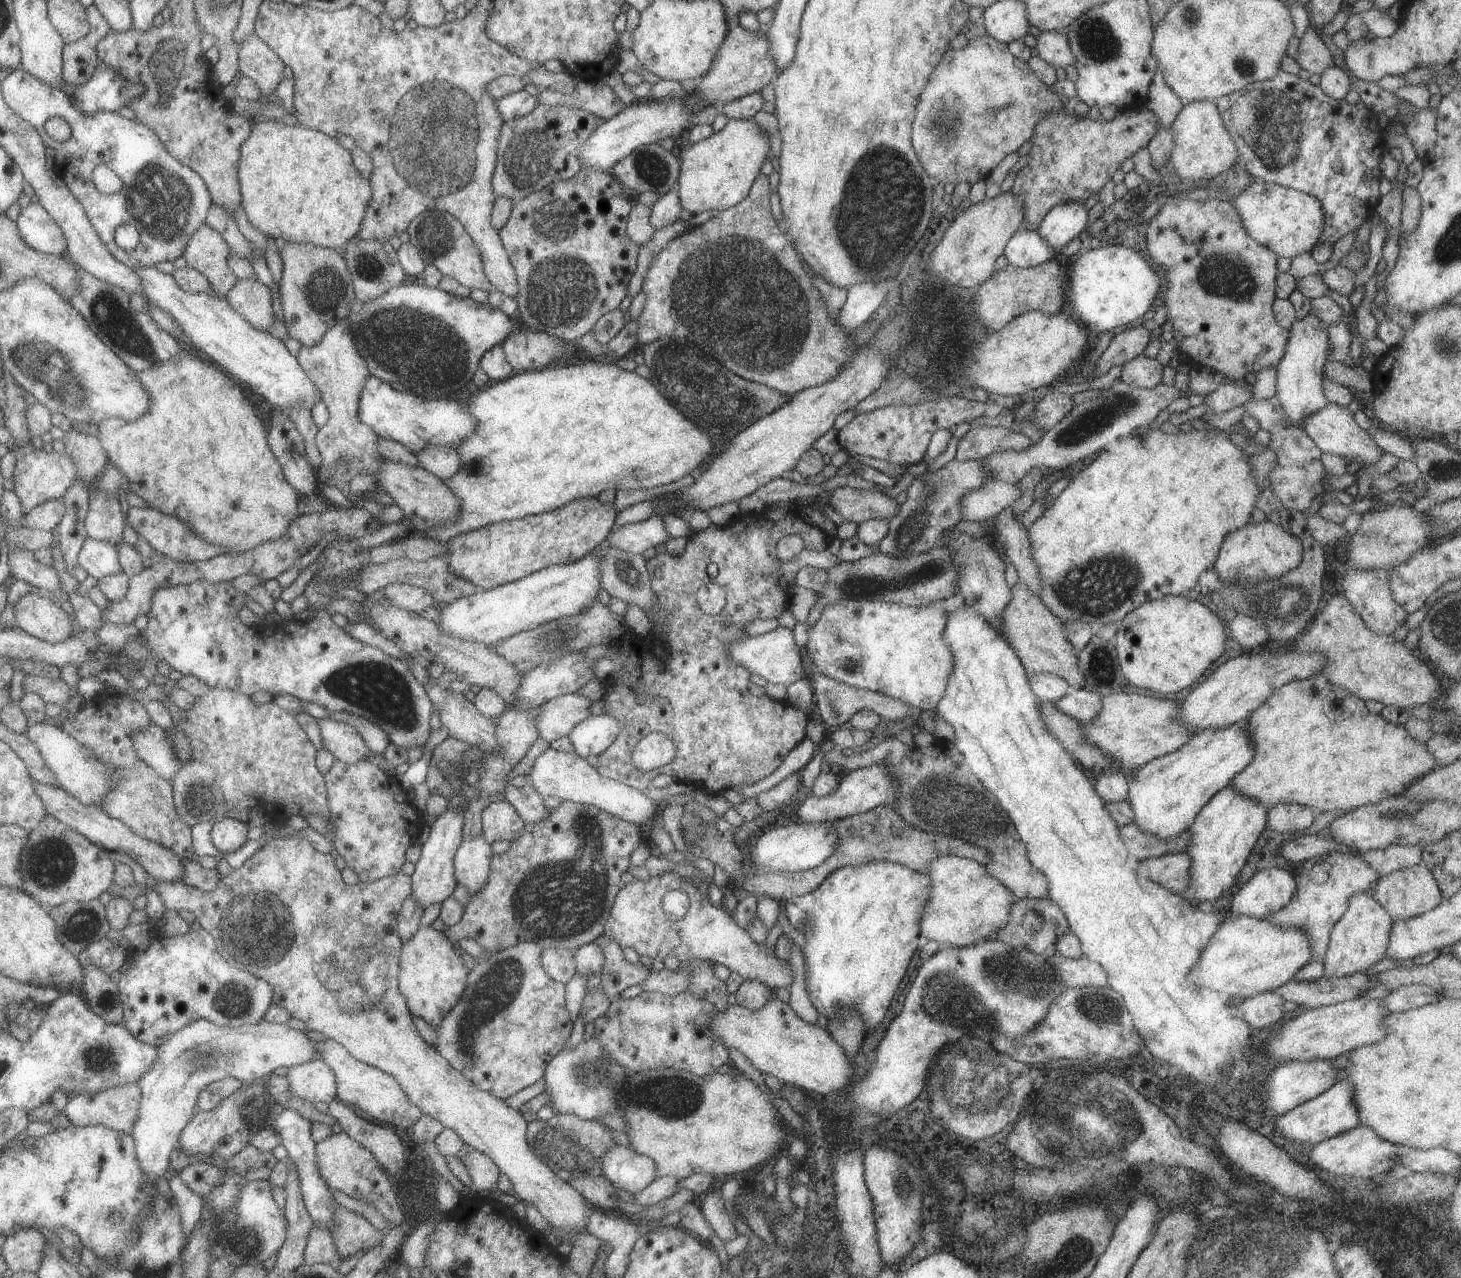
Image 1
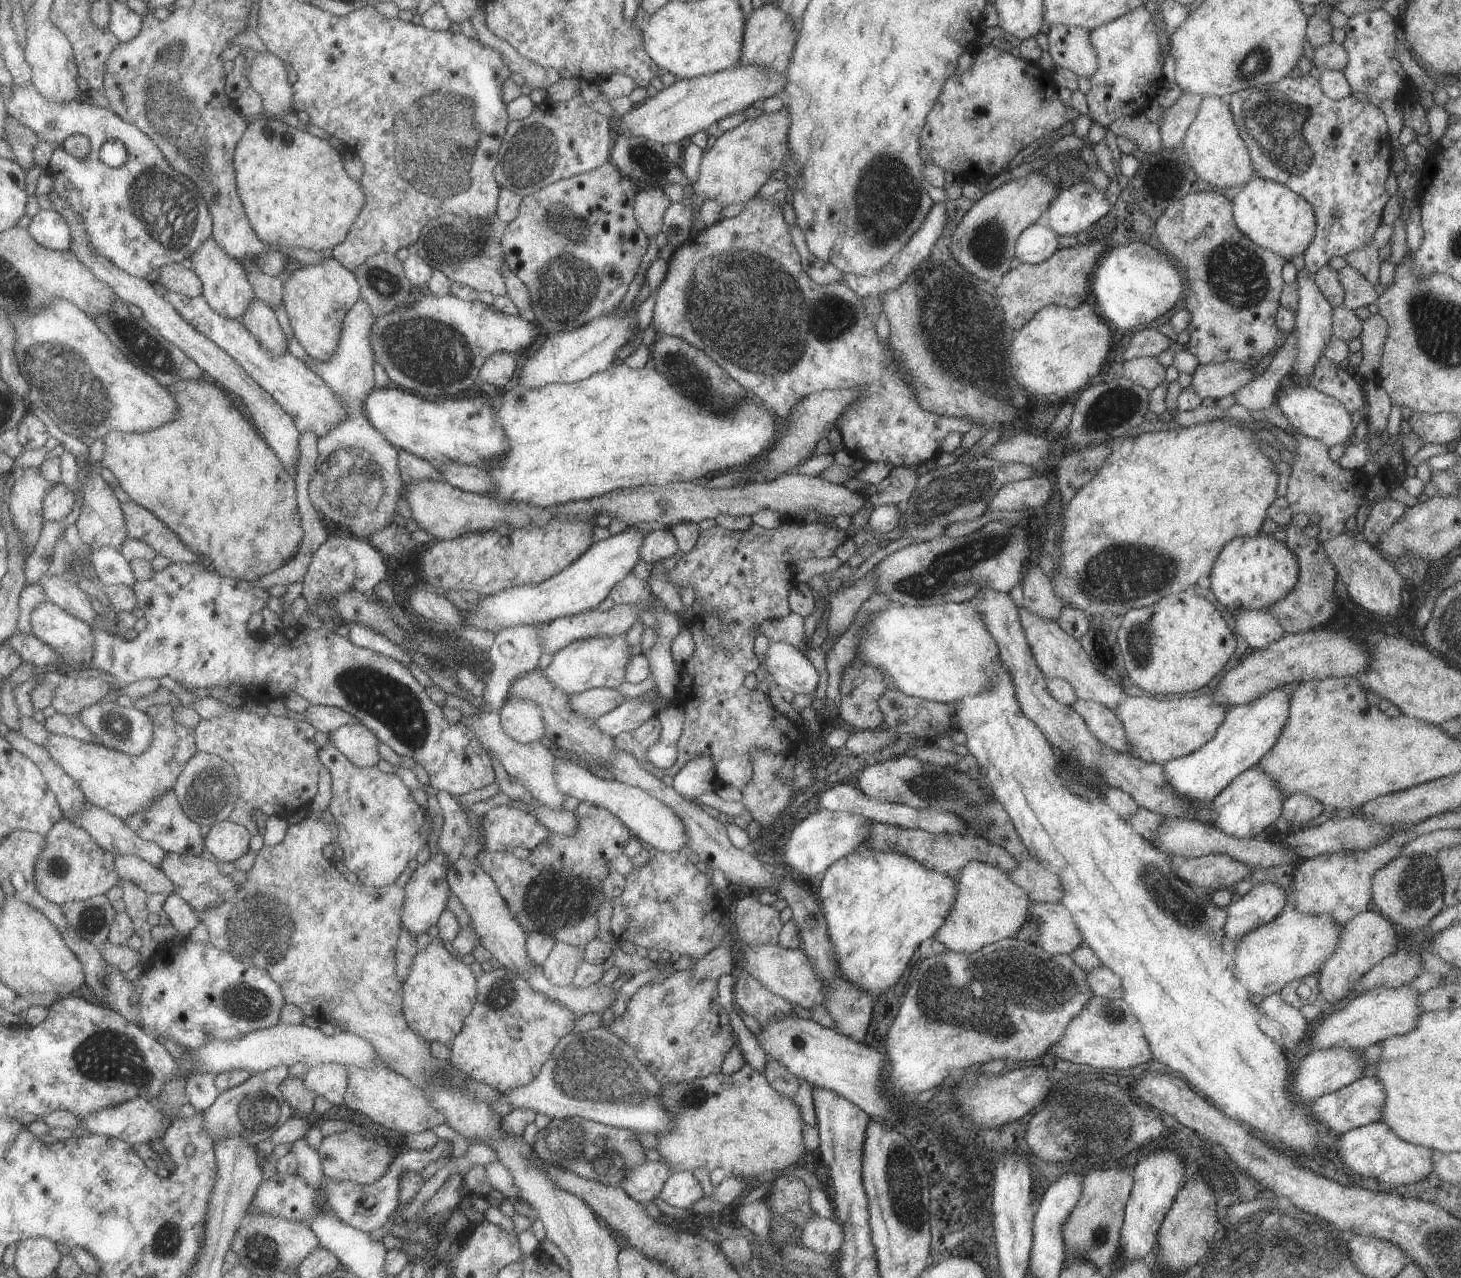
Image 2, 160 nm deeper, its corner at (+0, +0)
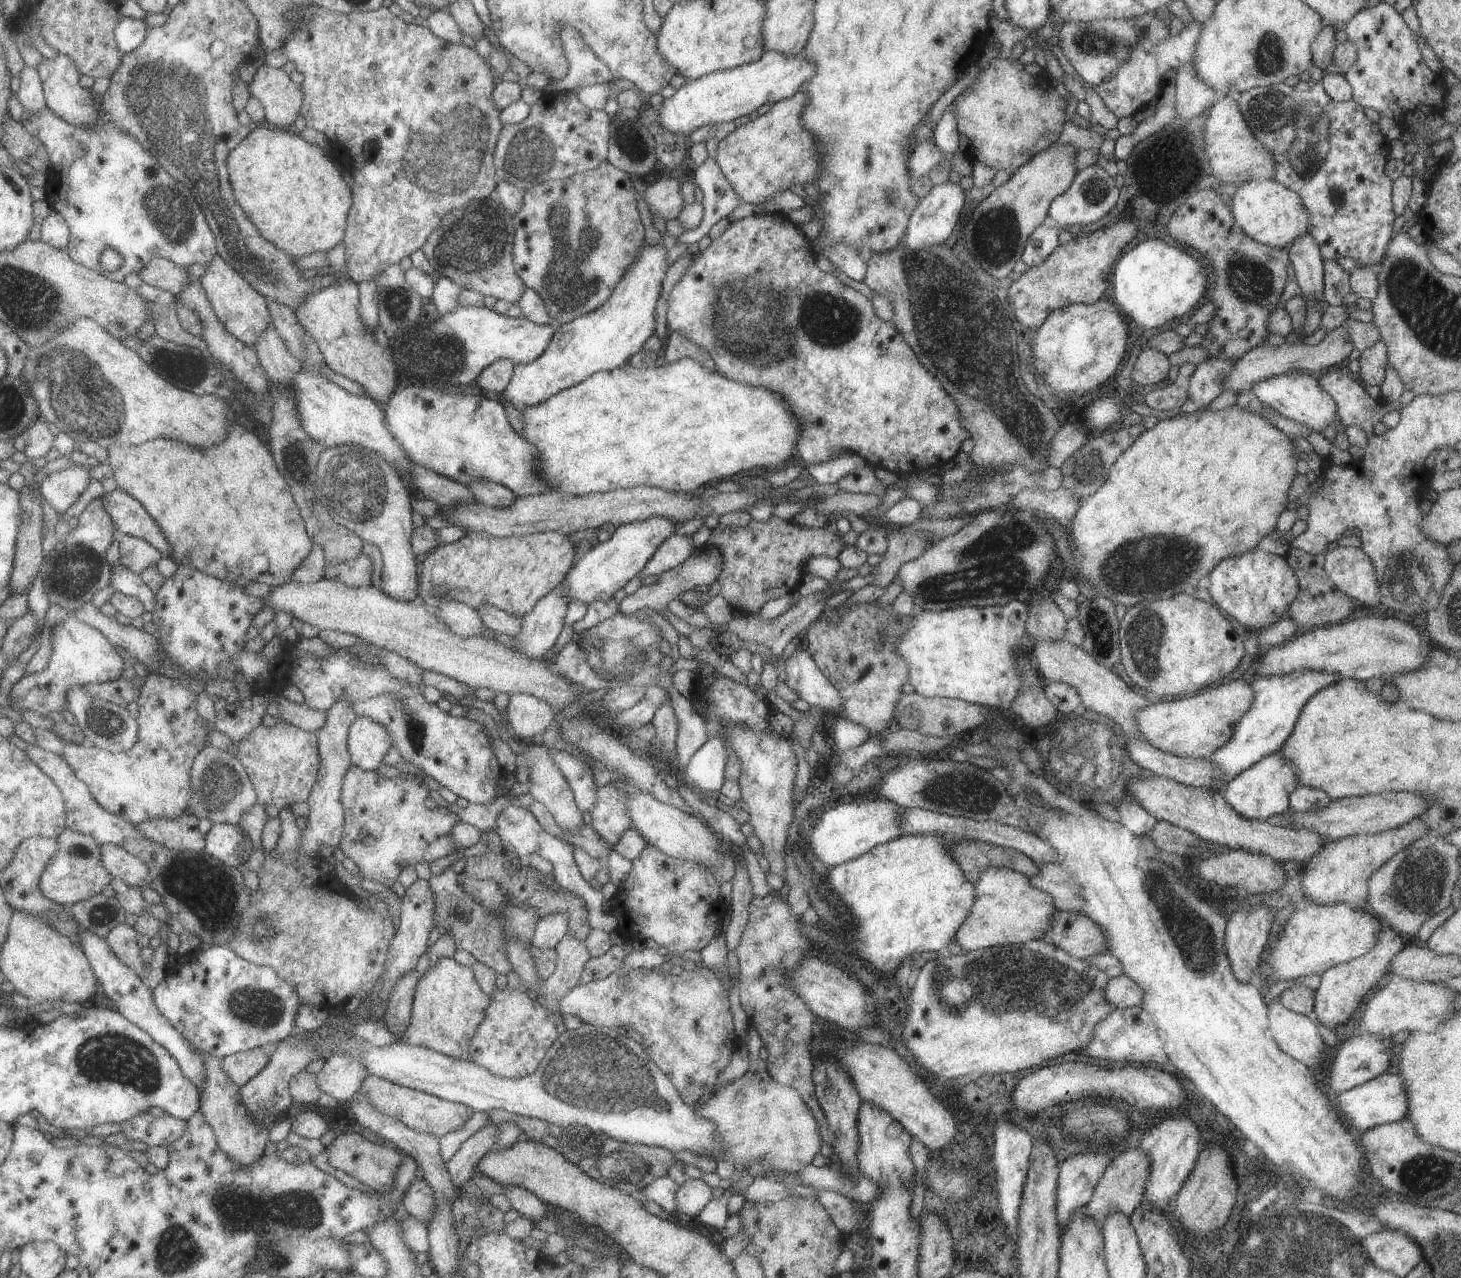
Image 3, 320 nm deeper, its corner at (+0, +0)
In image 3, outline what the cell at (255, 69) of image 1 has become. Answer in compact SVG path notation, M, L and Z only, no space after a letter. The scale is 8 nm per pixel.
M264 63L254 75L250 83L251 97L256 98L265 109L265 124L278 126L278 128L294 128L294 121L301 114L302 92L300 85L292 81L292 78L281 67L273 67Z

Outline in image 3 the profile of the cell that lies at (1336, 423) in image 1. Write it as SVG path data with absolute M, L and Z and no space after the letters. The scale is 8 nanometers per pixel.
M1294 371L1268 378L1268 380L1262 380L1262 382L1254 384L1251 391L1258 397L1258 400L1270 406L1282 417L1298 422L1298 424L1304 424L1312 432L1322 433L1331 424L1340 426L1336 402L1330 394L1327 394L1320 387L1318 380L1308 372Z

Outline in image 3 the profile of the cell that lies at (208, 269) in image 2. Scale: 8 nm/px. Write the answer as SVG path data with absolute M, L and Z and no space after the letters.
M216 254L212 262L206 265L206 272L199 279L212 309L227 332L252 347L252 344L258 342L258 336L273 324L266 304L267 299L260 292L256 292L222 256Z

